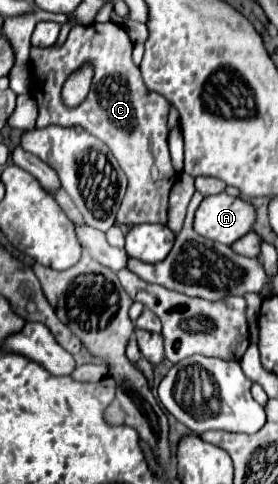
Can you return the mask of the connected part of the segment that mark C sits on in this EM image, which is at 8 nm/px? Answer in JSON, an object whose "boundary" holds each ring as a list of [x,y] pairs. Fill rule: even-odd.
{"boundary":[[[111,21],[75,25],[63,47],[33,47],[31,95],[39,105],[37,127],[47,127],[53,123],[61,127],[81,125],[91,135],[107,143],[107,147],[111,149],[129,179],[125,199],[117,213],[117,223],[167,225],[169,191],[177,181],[177,171],[171,165],[169,147],[165,141],[169,103],[165,97],[161,97],[159,93],[151,93],[145,87],[139,67],[131,61],[131,51],[133,43],[129,41],[125,29]],[[85,63],[93,65],[89,95],[77,107],[67,107],[61,99],[63,83]]]}

